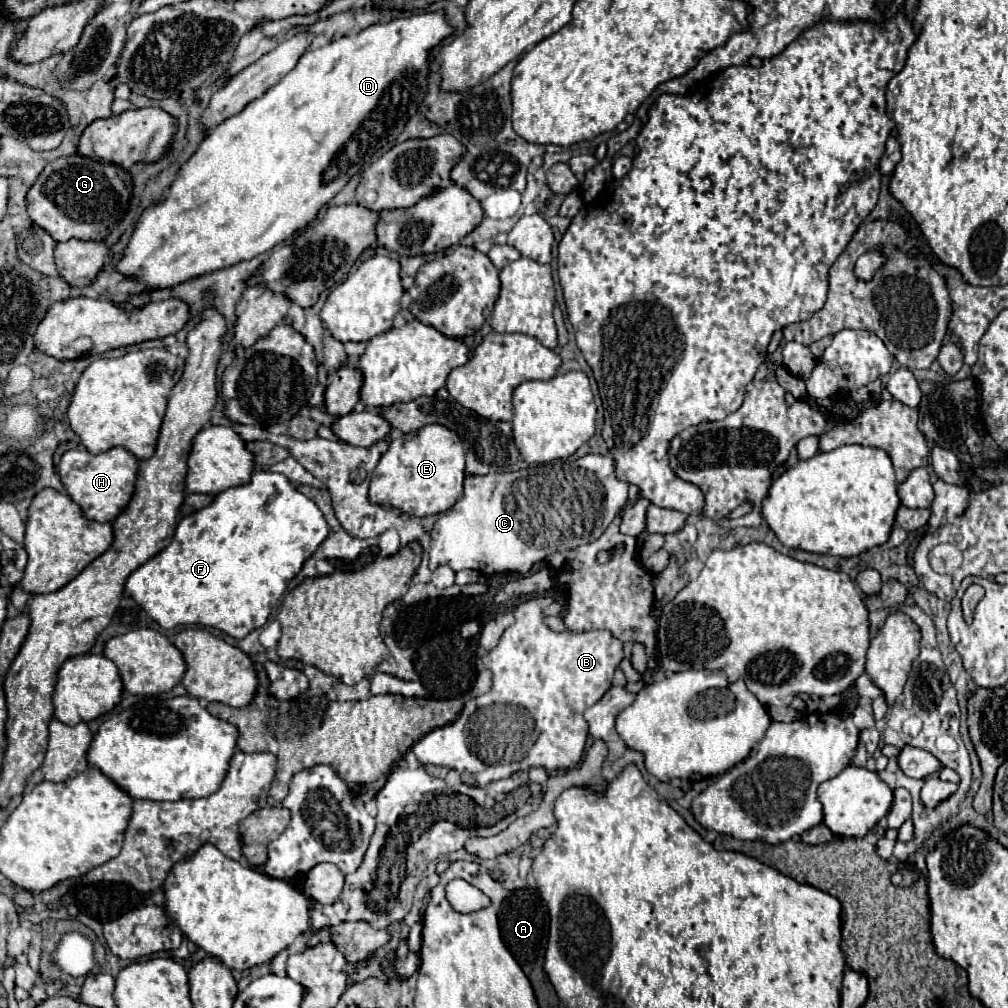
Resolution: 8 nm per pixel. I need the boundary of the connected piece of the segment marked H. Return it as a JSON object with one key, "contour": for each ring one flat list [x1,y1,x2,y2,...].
{"contour":[[111,448,101,454,87,450,69,450,63,454,57,470,67,488,67,494,83,508,85,516,97,522,113,522,135,494,139,458,125,448]]}

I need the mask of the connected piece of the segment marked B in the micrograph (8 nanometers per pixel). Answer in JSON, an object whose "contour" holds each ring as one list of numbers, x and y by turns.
{"contour":[[550,596,529,598,513,610,515,624,505,630,497,648,483,658,483,664,493,672,491,690,467,702,453,724,431,730,411,748,419,764,455,768,461,772,465,784,469,786,487,786,489,782,509,778,513,772,529,770,531,766,567,770,579,764,589,730,583,712,611,688,613,672,623,660,623,642,609,630,595,630,585,634,549,630,543,624,543,608,552,599]]}

